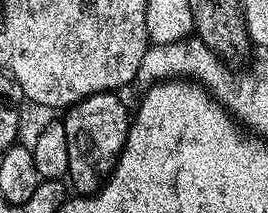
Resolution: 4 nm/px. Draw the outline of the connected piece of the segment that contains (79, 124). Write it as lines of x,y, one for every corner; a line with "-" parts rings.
97,92
65,109
62,125
68,134
68,184
75,193
97,192
114,172
132,119
131,109
126,109
120,97
113,92

